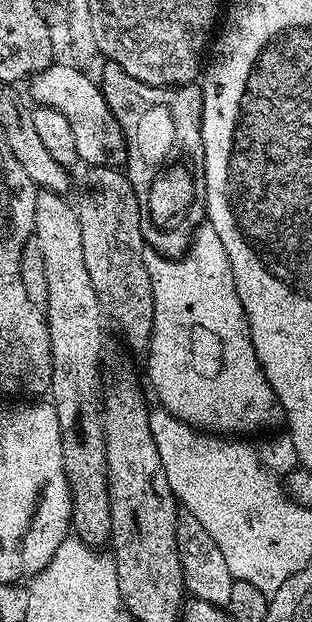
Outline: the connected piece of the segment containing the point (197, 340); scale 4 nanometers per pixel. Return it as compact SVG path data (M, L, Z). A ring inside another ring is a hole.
M201 224L192 234L192 242L188 245L188 250L181 258L163 258L157 250L145 249L144 263L146 272L150 272L152 281L152 295L154 296L154 324L152 325L152 339L148 341L146 357L148 357L148 378L152 381L151 393L164 398L168 406L176 414L186 418L191 422L198 422L204 432L217 436L252 436L255 430L260 430L263 426L271 424L275 418L281 417L280 401L278 396L274 396L274 388L264 375L262 364L254 352L254 340L250 336L250 324L246 320L246 312L242 308L242 300L238 300L238 292L234 284L234 272L230 268L230 256L226 256L226 248L222 248L222 240L218 240L218 232L207 224Z

